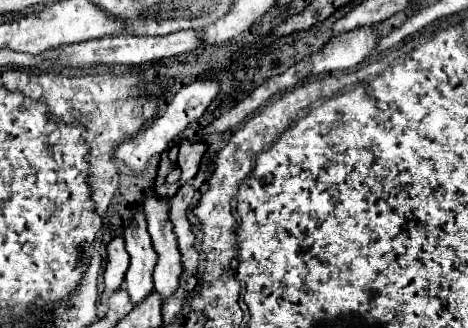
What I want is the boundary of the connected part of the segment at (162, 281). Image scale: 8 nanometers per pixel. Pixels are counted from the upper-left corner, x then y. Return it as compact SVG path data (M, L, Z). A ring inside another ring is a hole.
M154 194L146 196L144 214L154 250L158 252L158 262L154 268L154 290L160 294L162 300L170 298L178 290L182 276L182 260L168 210L168 200L158 200Z

